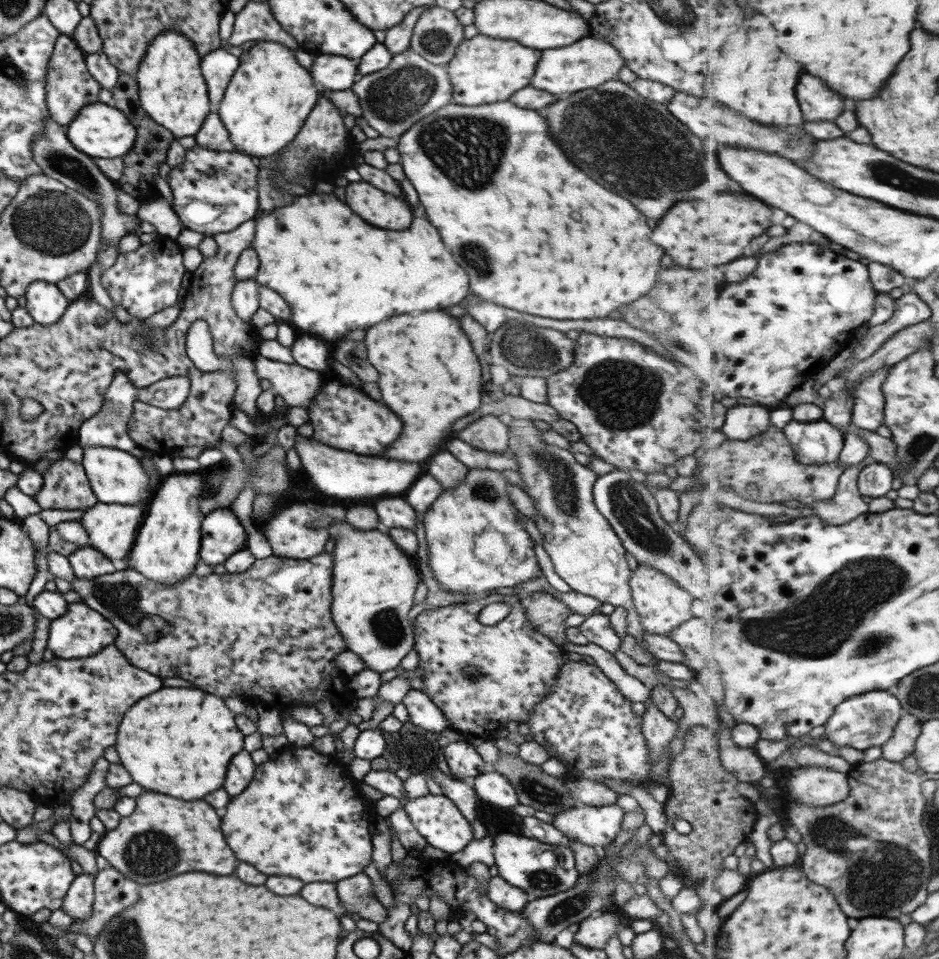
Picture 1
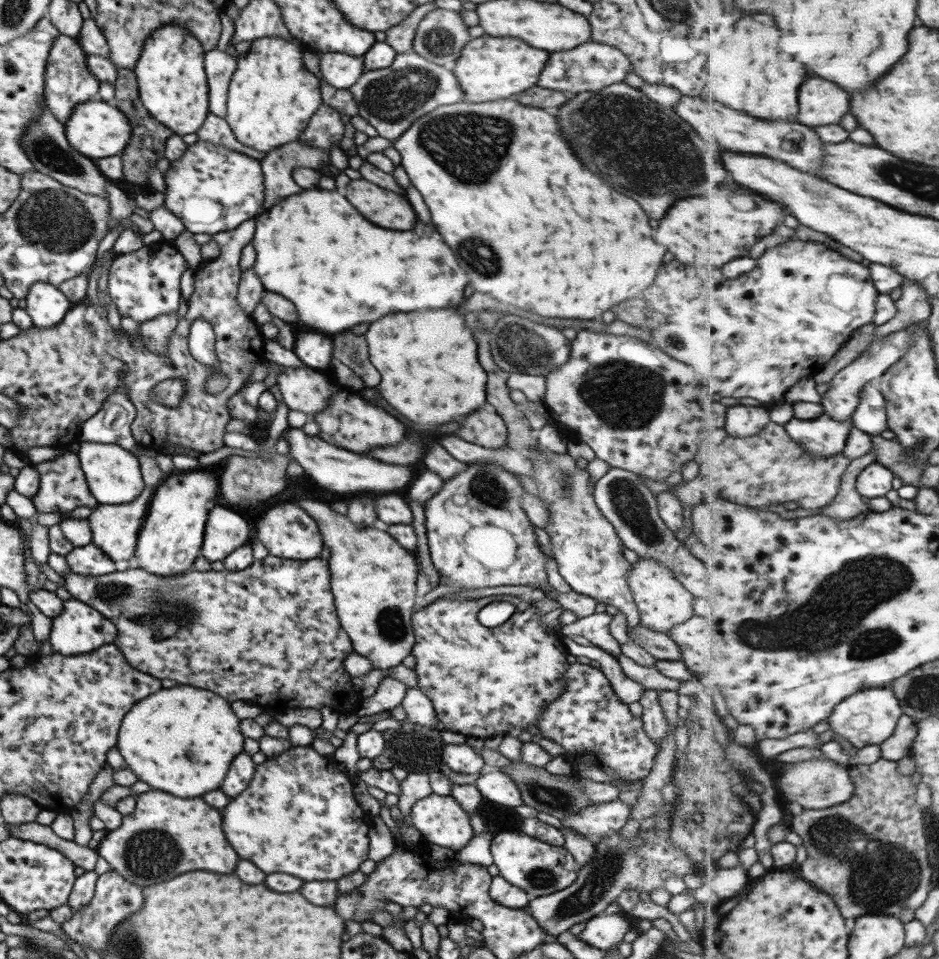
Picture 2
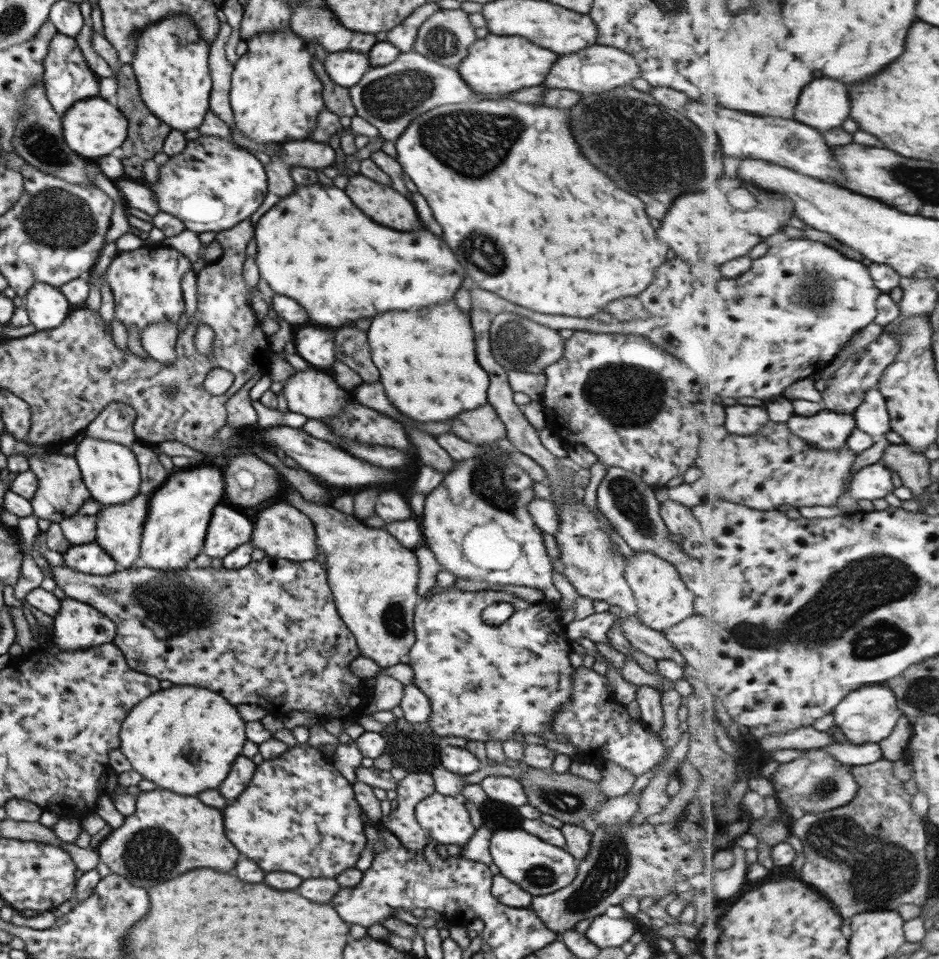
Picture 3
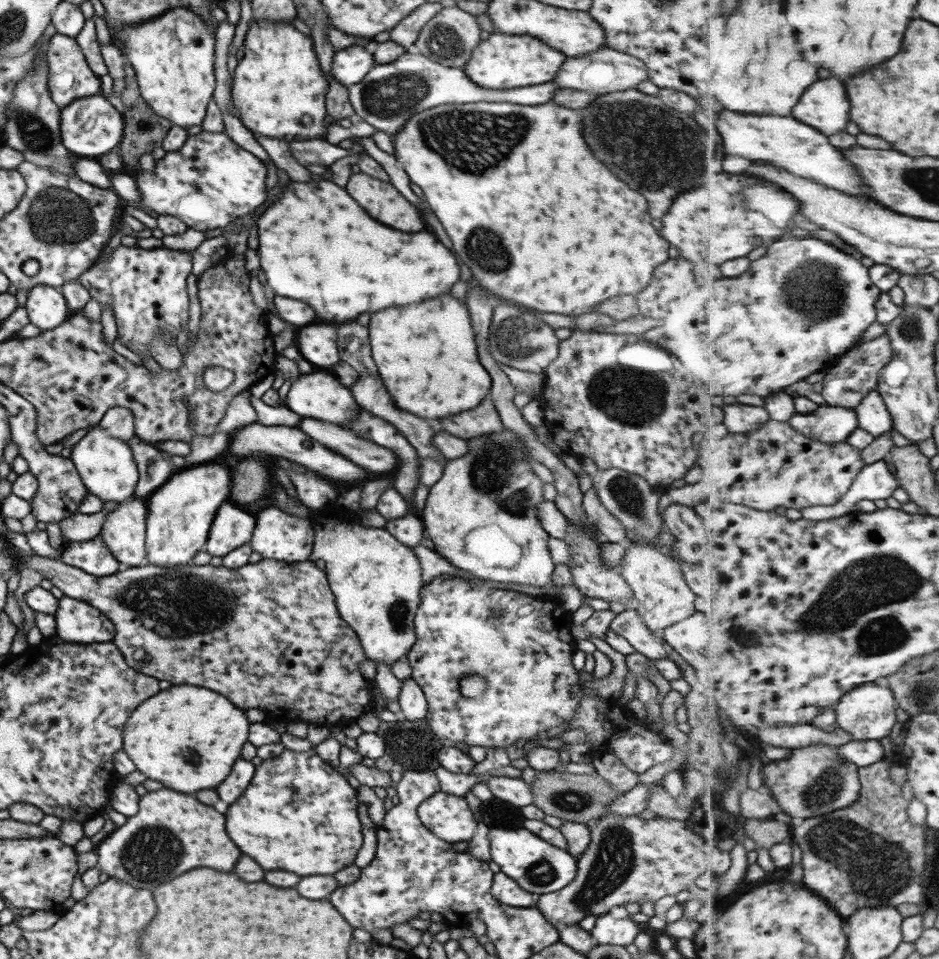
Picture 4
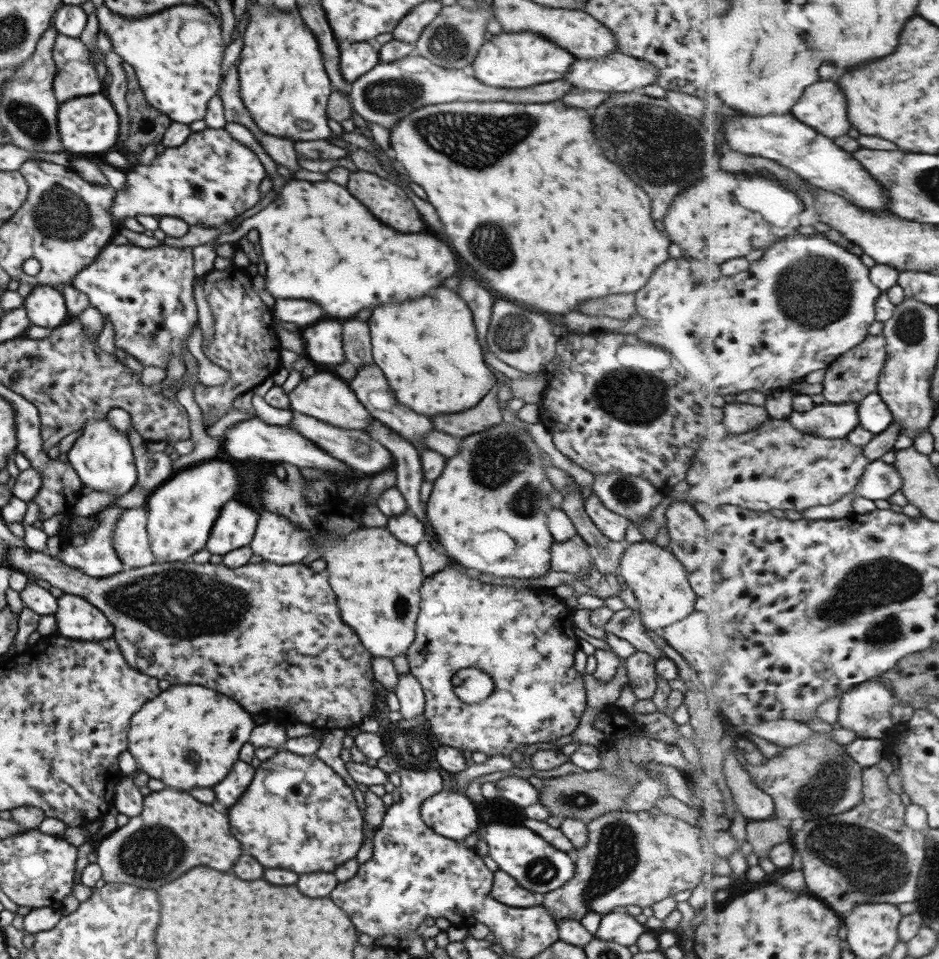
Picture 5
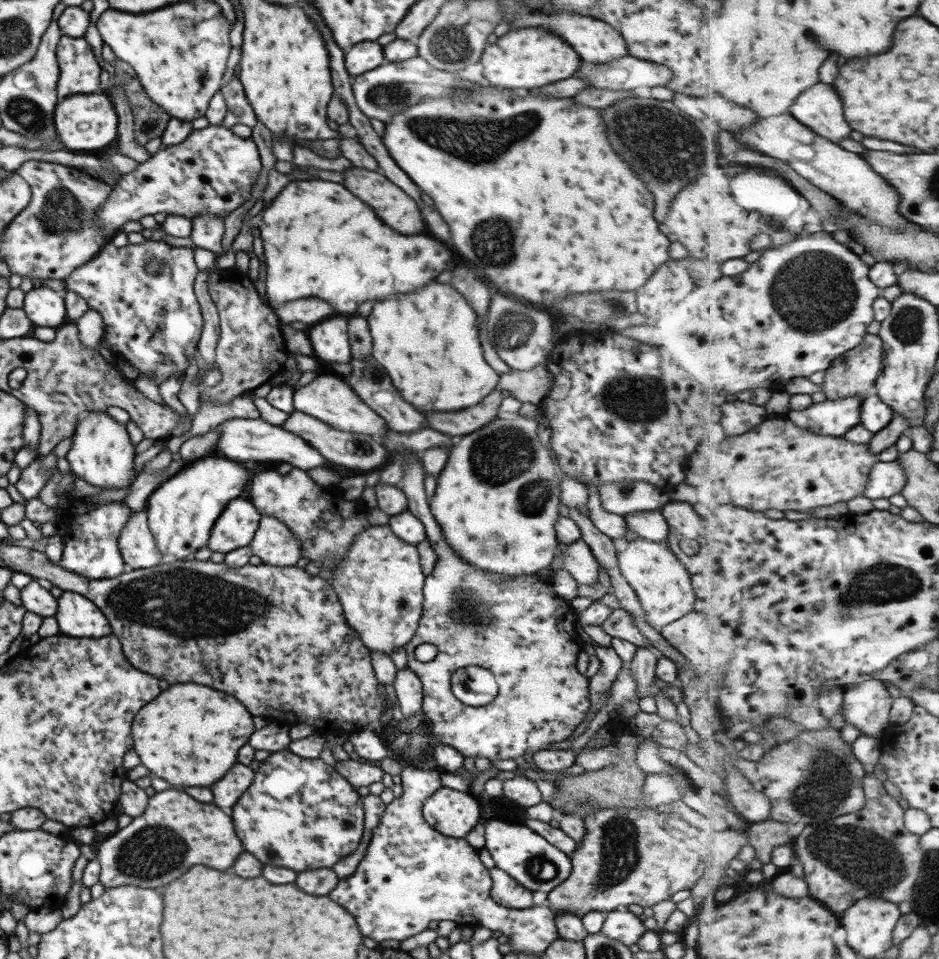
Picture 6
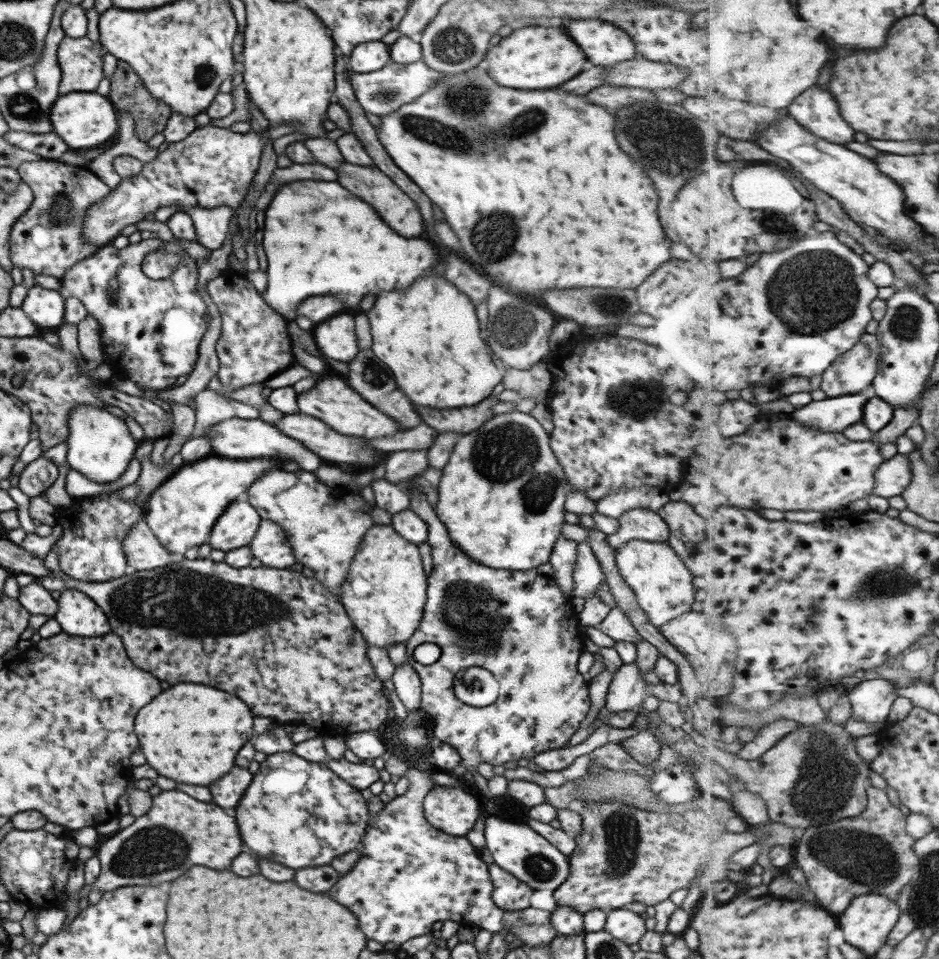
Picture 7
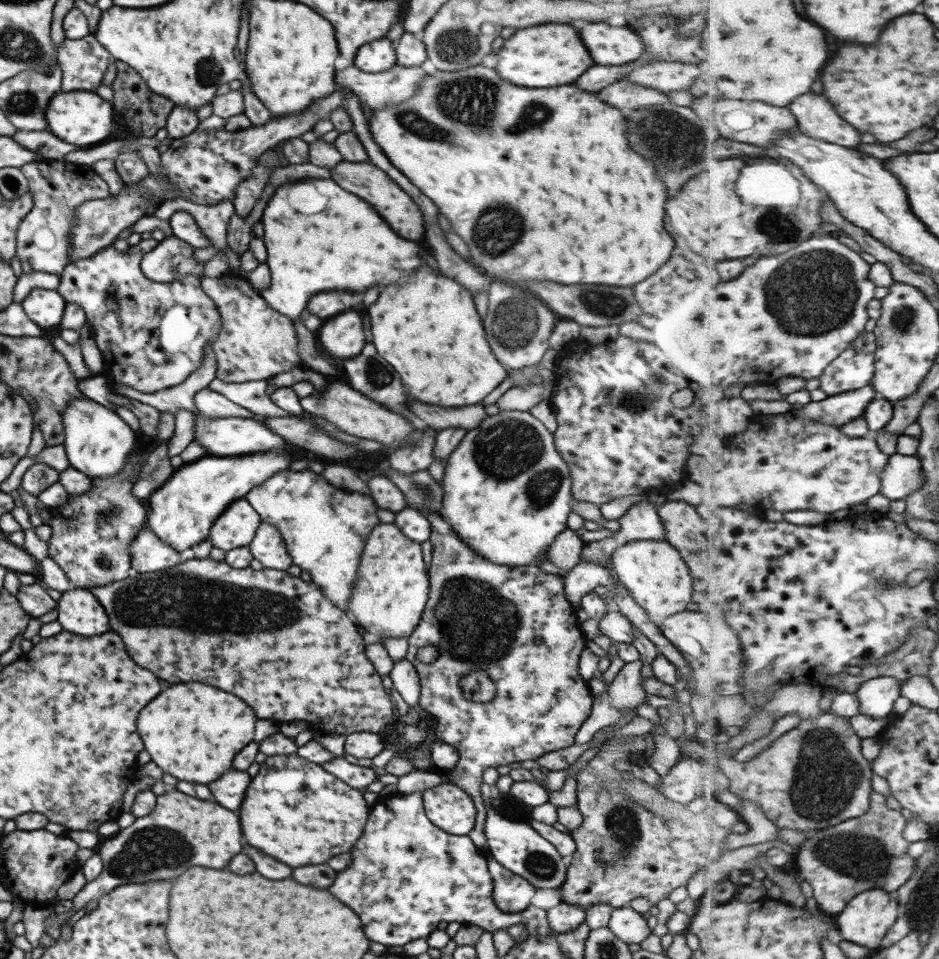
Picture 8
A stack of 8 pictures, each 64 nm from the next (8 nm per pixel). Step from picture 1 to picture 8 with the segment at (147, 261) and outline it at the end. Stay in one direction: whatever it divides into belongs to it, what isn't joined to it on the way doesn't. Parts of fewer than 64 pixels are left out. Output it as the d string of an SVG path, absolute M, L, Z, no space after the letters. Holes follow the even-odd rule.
M142 240L126 253L107 247L90 258L70 262L59 274L57 291L68 302L79 304L92 325L96 346L102 353L104 366L101 375L111 387L124 384L145 393L160 392L186 381L204 360L204 346L222 328L222 317L216 303L203 291L201 279L189 274L172 282L158 282L146 278L141 269L144 254L158 245L158 241Z

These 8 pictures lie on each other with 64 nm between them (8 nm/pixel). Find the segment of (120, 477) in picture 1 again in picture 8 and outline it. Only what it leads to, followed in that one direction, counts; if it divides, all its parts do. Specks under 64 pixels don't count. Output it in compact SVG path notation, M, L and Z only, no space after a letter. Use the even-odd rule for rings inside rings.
M78 397L70 400L62 413L65 439L63 445L72 468L94 479L118 474L136 444L139 436L116 413L98 402Z

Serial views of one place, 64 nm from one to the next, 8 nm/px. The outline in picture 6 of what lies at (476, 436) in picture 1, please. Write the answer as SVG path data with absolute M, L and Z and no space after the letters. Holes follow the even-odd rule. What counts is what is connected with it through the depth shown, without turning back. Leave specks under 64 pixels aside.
M492 392L490 396L486 396L480 404L476 404L474 408L466 408L466 410L458 410L458 412L424 412L428 426L444 432L444 434L452 434L456 436L466 436L482 426L486 426L488 422L496 417L500 417L501 413L498 408L502 402L500 392Z

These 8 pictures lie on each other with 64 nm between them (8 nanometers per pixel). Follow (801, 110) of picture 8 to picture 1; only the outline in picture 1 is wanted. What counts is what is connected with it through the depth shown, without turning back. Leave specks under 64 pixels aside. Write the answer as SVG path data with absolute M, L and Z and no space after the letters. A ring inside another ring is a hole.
M812 74L802 76L802 88L798 88L798 96L802 96L806 123L834 122L846 112L846 98L832 90L826 80Z

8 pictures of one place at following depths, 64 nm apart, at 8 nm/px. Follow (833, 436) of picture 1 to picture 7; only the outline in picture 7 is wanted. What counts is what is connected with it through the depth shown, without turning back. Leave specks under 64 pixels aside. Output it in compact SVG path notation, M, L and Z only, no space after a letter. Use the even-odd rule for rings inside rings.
M864 393L849 394L814 401L792 414L795 419L826 432L845 432L853 424L865 420L865 408L870 396Z

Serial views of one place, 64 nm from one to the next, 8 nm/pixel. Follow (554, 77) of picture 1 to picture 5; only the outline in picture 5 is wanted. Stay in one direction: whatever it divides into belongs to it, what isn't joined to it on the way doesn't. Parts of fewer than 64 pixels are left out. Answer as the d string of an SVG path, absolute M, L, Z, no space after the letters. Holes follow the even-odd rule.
M620 51L611 52L601 58L592 58L592 60L576 60L566 74L566 80L578 88L584 90L593 90L598 92L618 93L630 92L634 88L642 88L648 84L654 84L659 77L659 68L646 61L628 56Z

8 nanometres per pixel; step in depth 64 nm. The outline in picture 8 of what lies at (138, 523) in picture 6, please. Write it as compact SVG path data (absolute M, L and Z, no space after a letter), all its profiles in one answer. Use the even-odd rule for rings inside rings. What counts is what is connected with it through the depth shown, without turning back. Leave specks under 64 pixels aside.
M145 525L134 539L133 544L130 545L131 570L129 574L138 574L140 572L158 572L159 570L166 570L180 564L180 555L169 544L160 540L158 536Z

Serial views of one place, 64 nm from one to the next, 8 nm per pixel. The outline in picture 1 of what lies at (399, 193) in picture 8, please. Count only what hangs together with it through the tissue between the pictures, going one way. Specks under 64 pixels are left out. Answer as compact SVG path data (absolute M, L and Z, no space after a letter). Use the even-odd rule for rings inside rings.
M366 181L349 182L346 188L346 204L368 224L386 230L402 230L412 222L410 206L392 194L386 194Z

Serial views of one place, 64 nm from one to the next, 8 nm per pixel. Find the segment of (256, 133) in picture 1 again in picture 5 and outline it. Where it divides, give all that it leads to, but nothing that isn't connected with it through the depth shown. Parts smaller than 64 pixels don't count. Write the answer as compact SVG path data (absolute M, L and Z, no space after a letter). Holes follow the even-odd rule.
M251 2L238 64L244 106L262 132L293 141L332 139L327 103L331 80L317 38L303 21L299 10L281 11Z

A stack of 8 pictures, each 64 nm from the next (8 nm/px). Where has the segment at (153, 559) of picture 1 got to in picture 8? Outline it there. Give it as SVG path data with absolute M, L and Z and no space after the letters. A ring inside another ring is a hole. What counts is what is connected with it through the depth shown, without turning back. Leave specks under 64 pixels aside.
M280 447L274 452L252 453L249 455L216 457L198 459L198 462L190 462L176 469L173 475L158 489L156 489L145 501L147 513L147 526L160 540L169 544L179 553L186 548L192 548L195 544L209 538L209 532L214 521L238 499L244 498L254 487L266 482L266 478L272 478L276 472L286 470L292 464L292 452Z

